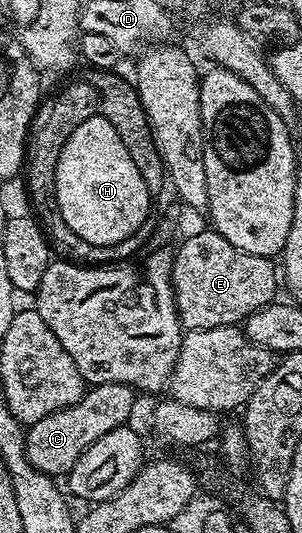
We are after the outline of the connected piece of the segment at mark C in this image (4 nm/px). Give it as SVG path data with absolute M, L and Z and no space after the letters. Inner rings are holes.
M99 383L91 386L76 405L48 413L48 417L40 417L40 421L25 428L28 461L40 473L51 477L65 476L72 465L76 465L80 453L92 445L92 441L100 441L104 433L112 433L112 429L125 427L131 422L134 398L134 388L123 383Z

